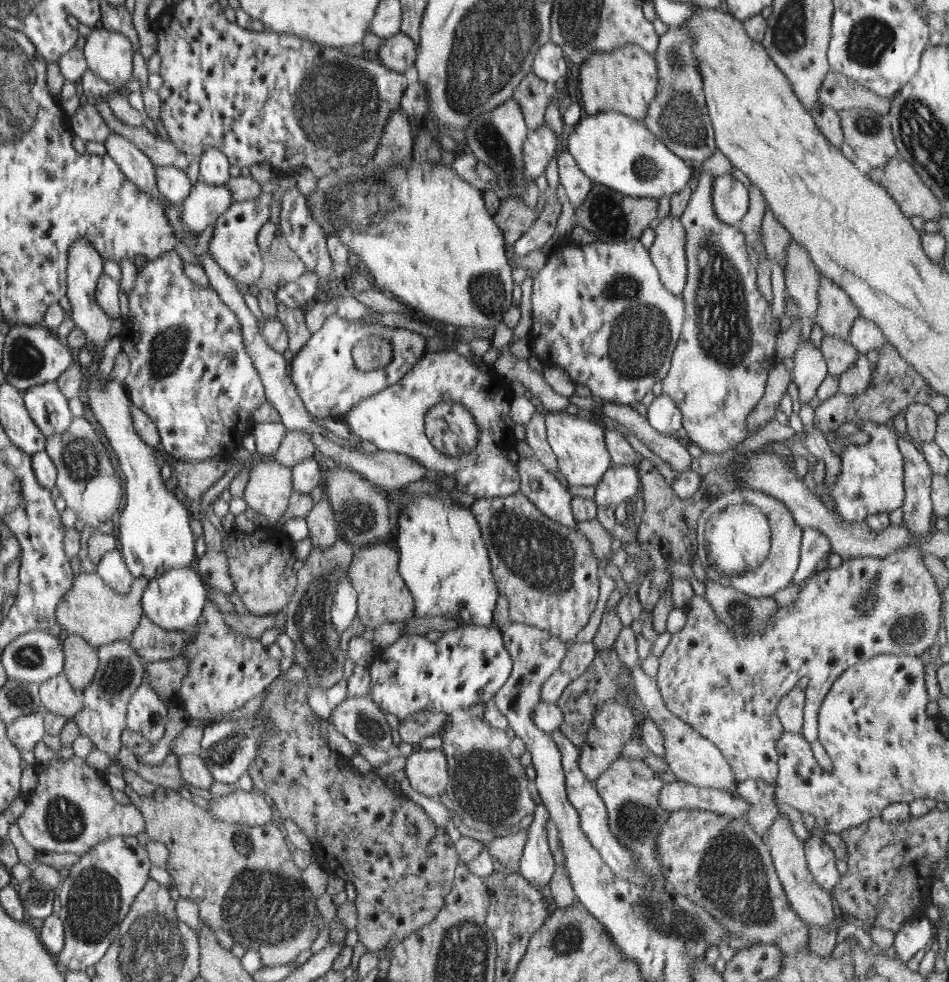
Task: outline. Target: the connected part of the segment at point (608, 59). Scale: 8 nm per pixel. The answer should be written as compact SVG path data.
M628 43L612 52L594 52L580 64L579 70L580 96L585 114L616 111L634 120L645 120L659 83L657 64L652 53L642 50L637 44Z

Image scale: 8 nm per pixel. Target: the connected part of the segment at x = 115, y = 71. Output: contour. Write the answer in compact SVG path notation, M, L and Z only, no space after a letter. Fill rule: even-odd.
M94 27L83 46L87 68L108 84L123 86L132 78L132 45L120 32Z

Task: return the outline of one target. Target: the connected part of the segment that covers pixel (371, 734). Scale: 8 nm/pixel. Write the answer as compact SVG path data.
M346 697L330 713L328 721L338 731L340 731L350 742L359 746L371 746L378 749L387 750L392 743L392 735L387 728L383 710L368 697Z

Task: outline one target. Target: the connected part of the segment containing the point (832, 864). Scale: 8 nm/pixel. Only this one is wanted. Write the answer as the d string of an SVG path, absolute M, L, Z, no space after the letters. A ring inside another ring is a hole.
M811 836L805 841L804 854L810 876L826 893L830 894L840 881L840 874L836 868L836 856L832 848L824 839Z

